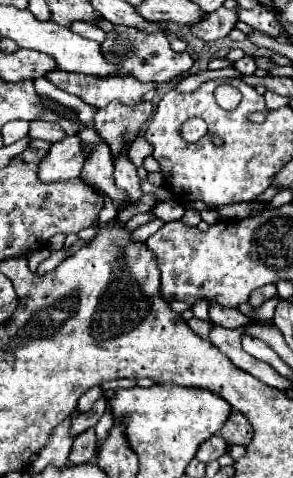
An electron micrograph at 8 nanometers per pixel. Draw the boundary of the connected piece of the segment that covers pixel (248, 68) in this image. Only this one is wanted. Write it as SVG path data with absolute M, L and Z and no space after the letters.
M243 56L243 58L237 60L233 66L235 66L237 70L241 70L243 74L253 74L253 72L257 70L257 62L255 62L253 56Z

